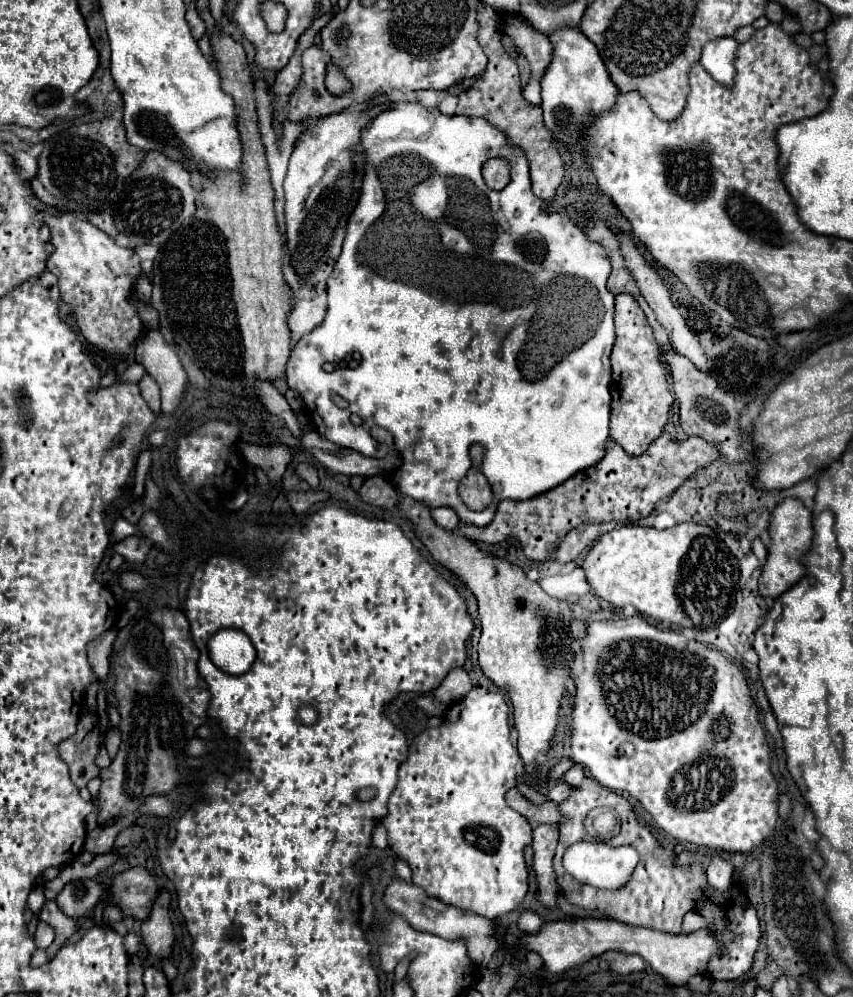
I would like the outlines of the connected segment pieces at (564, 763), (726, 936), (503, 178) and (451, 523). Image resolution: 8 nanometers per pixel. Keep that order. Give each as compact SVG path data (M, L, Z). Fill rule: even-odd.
M563 757L563 759L559 759L559 761L555 763L555 767L549 771L547 779L549 779L549 781L559 781L559 779L561 779L569 769L571 769L571 765L573 765L573 761L571 761L571 759L565 759L565 757Z
M585 777L579 787L571 789L571 795L565 801L561 801L557 805L557 809L565 821L559 823L559 849L555 853L555 875L557 875L557 885L559 885L561 895L571 905L599 911L603 915L607 913L609 919L617 919L629 927L649 927L649 929L659 929L661 933L669 933L669 935L679 935L683 917L689 911L695 911L707 919L707 931L711 931L711 935L721 943L721 947L725 947L725 951L721 951L721 955L713 955L713 959L709 959L707 977L711 977L715 981L731 981L751 969L753 955L755 955L755 951L759 947L759 939L761 939L761 927L759 927L757 911L751 905L751 901L747 899L747 895L739 883L733 883L733 887L729 887L727 891L717 891L707 883L703 863L677 865L675 853L671 849L665 849L651 835L651 831L635 819L631 803L623 795L599 785L591 777ZM601 805L615 809L619 813L621 825L623 825L621 833L615 839L609 839L609 845L613 845L613 847L631 845L641 855L631 881L623 889L617 889L617 891L601 891L591 885L583 885L583 883L575 881L563 869L563 863L561 863L563 853L569 845L573 845L575 841L589 841L589 835L583 827L583 819L591 807L601 807Z
M494 158L483 165L482 175L491 189L499 191L510 181L510 166L505 159Z
M437 507L437 509L433 509L433 519L439 525L447 525L449 529L457 529L457 523L459 523L459 517L457 517L457 513L451 507Z

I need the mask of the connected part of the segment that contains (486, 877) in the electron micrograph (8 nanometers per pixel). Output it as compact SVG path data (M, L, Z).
M473 689L453 705L441 727L425 729L409 745L407 759L399 765L397 787L389 797L393 813L381 823L387 829L389 847L409 863L413 883L425 885L425 891L443 903L479 913L495 923L523 901L529 881L525 847L531 843L531 825L505 803L505 793L517 785L521 757L509 739L509 707L501 693Z

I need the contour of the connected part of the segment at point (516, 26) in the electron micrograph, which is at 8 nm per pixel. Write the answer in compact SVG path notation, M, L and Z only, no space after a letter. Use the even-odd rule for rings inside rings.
M499 13L499 27L505 35L513 39L517 49L529 61L531 79L529 79L529 85L523 89L523 97L531 105L539 105L541 103L541 77L553 55L553 47L549 39L537 29L533 29L527 23L527 19L523 19L521 15L501 15Z

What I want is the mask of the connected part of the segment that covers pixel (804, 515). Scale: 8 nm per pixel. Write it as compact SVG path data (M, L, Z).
M785 497L771 513L769 521L769 535L771 535L771 547L765 565L761 567L759 577L759 593L763 597L773 597L785 593L789 587L793 587L805 573L805 567L801 565L801 557L811 549L813 539L813 527L811 527L811 511L803 505L801 499Z

